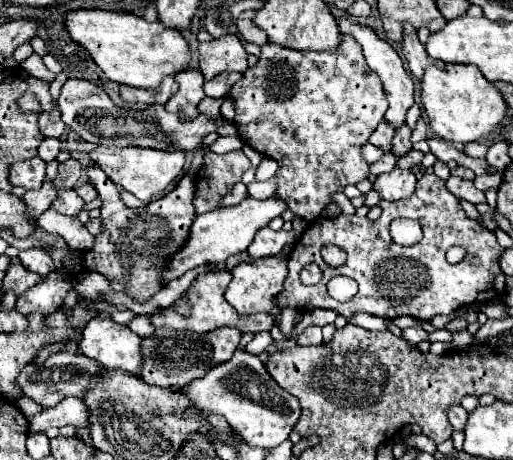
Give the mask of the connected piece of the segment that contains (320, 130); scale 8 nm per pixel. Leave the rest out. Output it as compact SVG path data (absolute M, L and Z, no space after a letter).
M342 36L340 46L328 54L296 52L264 44L258 64L246 70L244 78L236 82L228 94L234 98L234 126L242 142L278 162L278 190L274 194L286 198L288 210L300 218L314 222L324 206L328 206L330 194L342 192L344 186L356 184L370 174L368 162L360 156L360 146L384 120L388 102L378 74L366 64L356 40Z

